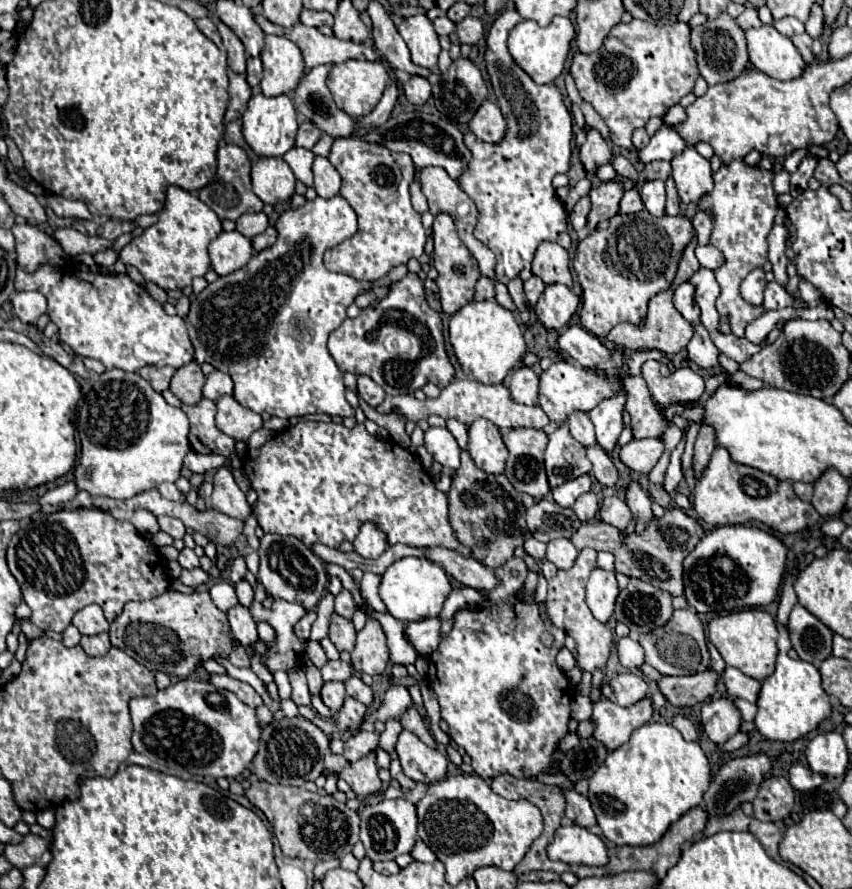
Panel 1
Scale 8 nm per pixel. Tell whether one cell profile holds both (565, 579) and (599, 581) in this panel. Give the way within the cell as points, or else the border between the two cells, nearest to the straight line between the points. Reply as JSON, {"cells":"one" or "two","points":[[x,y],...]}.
{"cells":"two","points":[[597,567],[590,574],[586,584],[586,604],[598,622],[607,624]]}

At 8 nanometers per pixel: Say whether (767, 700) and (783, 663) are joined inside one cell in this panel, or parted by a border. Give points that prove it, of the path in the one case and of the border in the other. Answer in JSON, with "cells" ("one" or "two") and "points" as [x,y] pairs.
{"cells":"one","points":[[787,692],[792,673]]}

